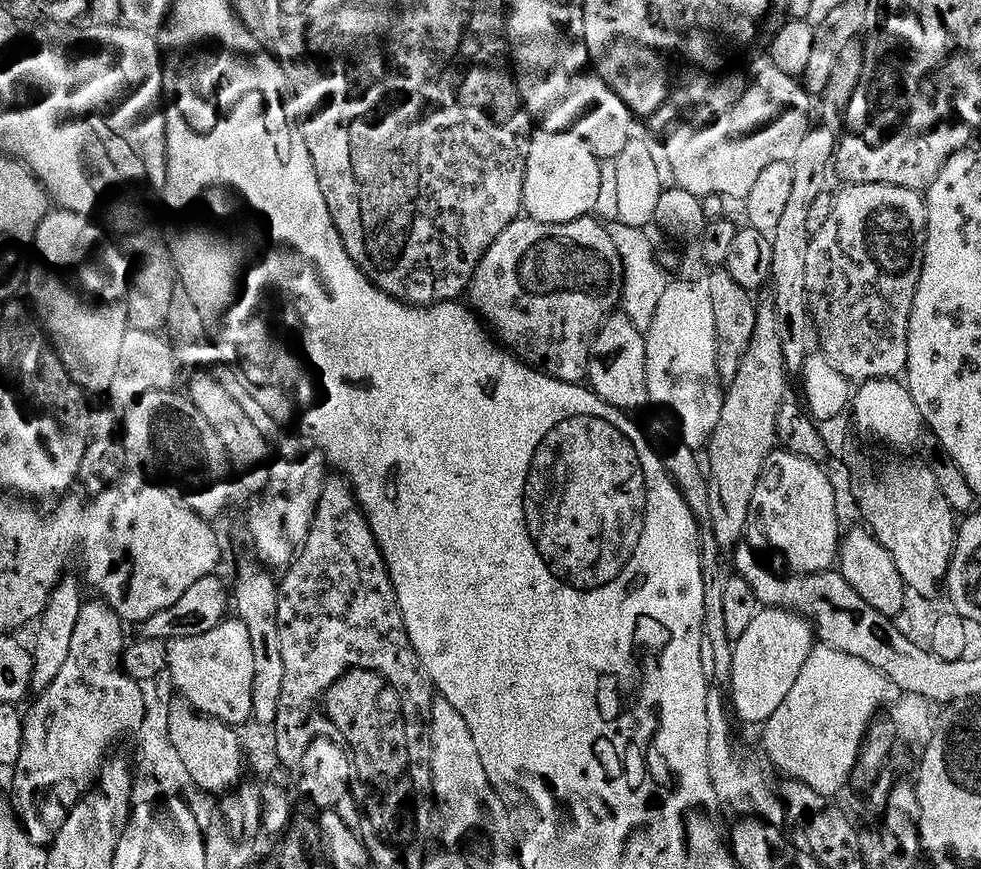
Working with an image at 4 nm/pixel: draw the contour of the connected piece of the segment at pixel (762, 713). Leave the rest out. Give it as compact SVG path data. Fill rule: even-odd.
M761 607L746 634L734 641L730 708L735 719L744 724L767 724L774 710L794 690L794 682L798 682L798 674L802 674L802 666L806 666L806 658L810 658L816 643L812 625L797 612Z

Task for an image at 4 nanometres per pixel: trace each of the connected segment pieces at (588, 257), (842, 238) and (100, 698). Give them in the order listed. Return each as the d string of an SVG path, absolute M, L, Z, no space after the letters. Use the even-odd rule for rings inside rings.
M592 216L561 224L521 218L502 230L494 246L490 246L482 258L472 279L471 296L471 307L483 317L499 343L512 355L545 372L550 378L584 384L588 378L594 338L609 316L621 307L624 299L622 257L607 227L603 223L600 225Z
M850 184L841 187L841 192L835 193L834 199L836 205L830 214L830 218L826 218L826 226L822 226L822 230L813 235L810 242L810 254L806 254L806 294L808 295L808 307L813 325L816 329L816 339L818 341L819 351L830 362L830 366L834 366L834 370L838 370L838 374L842 374L849 382L863 382L866 380L894 380L903 377L908 371L908 335L910 334L910 314L914 306L914 294L918 290L918 282L922 278L922 266L924 265L924 247L928 241L928 205L925 197L921 193L914 190L906 190L898 186L890 186L889 184Z
M95 602L96 604L85 603L78 616L78 624L74 629L74 638L71 639L70 654L67 655L67 661L63 664L62 670L59 671L58 678L54 682L50 682L50 686L46 686L46 690L39 693L31 701L32 709L27 709L24 718L24 733L22 734L22 754L18 757L16 767L12 769L12 787L10 789L10 799L12 808L16 812L16 819L24 828L24 833L30 838L30 842L39 844L41 846L51 846L58 838L58 830L62 830L62 826L66 822L66 818L74 810L74 806L78 806L87 792L92 791L94 785L100 779L100 770L104 767L106 761L109 759L110 753L108 751L112 748L112 743L115 742L119 736L128 736L139 733L142 726L145 703L142 698L142 690L140 689L140 682L127 675L122 665L124 662L124 652L126 647L126 640L124 640L125 625L121 618L112 607L103 602Z

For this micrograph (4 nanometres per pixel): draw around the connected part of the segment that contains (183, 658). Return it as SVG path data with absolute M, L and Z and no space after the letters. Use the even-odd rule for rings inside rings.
M228 618L204 635L203 639L173 640L167 645L167 675L172 675L172 684L179 694L201 716L222 721L231 726L249 723L252 720L254 698L254 650L250 633L239 618Z

